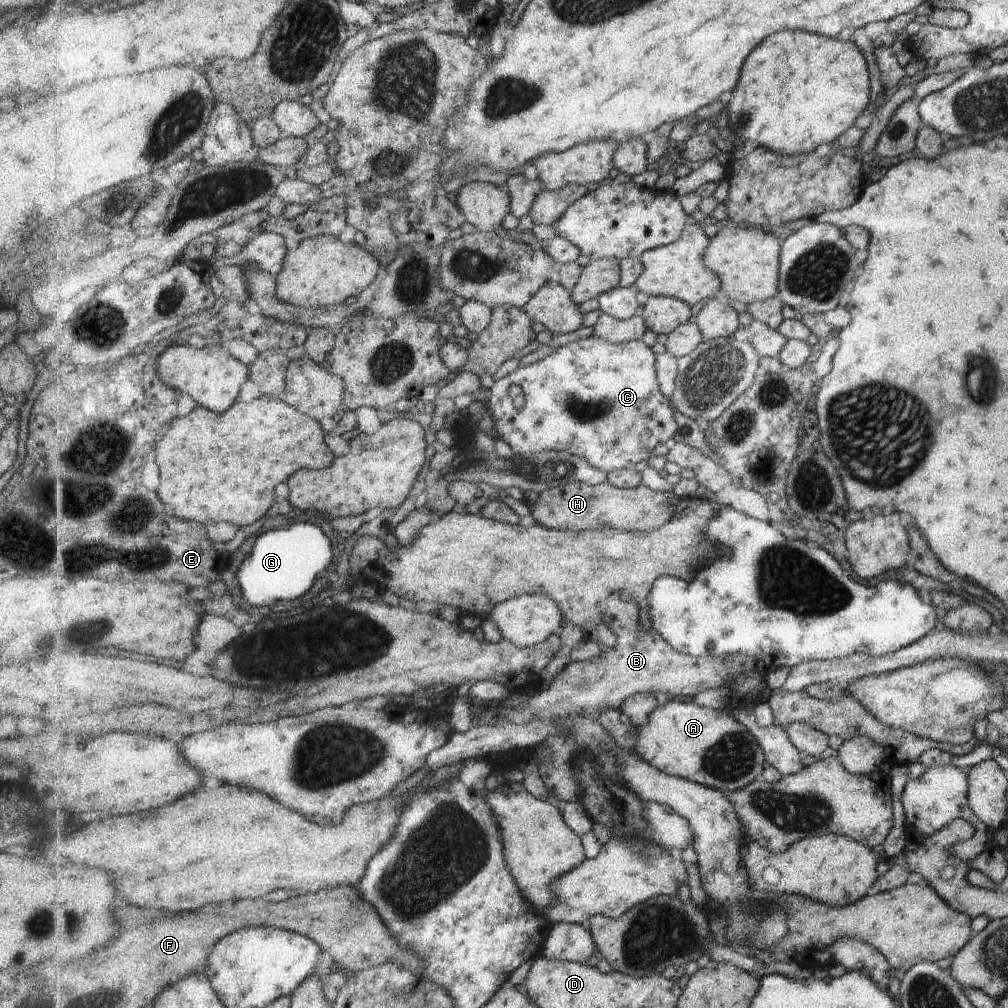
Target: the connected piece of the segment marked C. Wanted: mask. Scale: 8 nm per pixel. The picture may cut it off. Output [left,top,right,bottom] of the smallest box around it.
[484,336,677,474]

